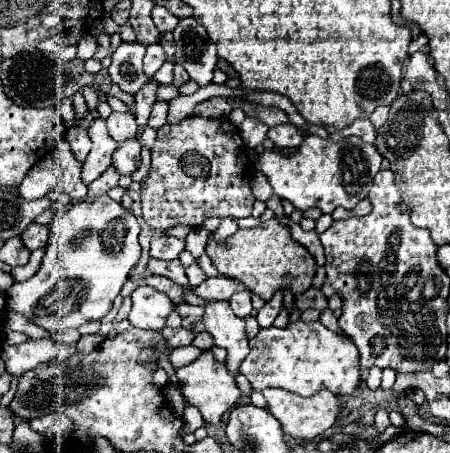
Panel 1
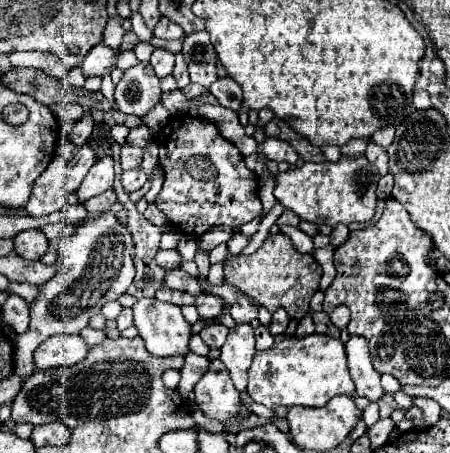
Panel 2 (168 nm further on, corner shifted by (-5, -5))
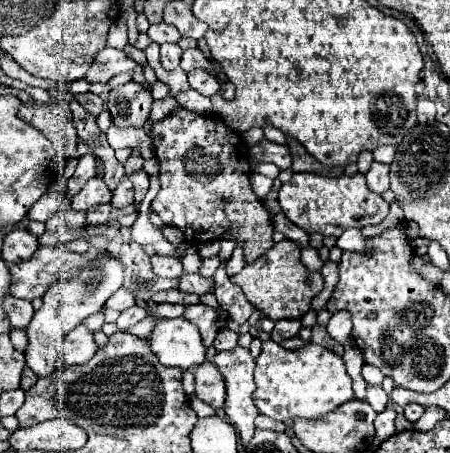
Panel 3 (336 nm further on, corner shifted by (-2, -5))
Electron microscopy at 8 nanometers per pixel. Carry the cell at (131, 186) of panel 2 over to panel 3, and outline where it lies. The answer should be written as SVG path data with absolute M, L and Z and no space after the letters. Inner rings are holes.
M123 178L121 184L119 184L119 186L115 188L115 192L113 192L111 204L117 206L117 208L125 208L125 206L129 206L131 202L133 202L133 184L131 184L127 178Z

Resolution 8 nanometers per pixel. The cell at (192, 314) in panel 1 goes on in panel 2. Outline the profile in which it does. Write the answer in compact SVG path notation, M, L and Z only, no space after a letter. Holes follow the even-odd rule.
M210 324L200 332L200 336L210 348L222 348L228 336L228 328L224 324Z

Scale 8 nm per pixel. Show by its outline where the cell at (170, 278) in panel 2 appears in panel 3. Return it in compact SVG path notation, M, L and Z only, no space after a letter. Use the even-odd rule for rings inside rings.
M183 274L179 278L179 290L181 292L191 292L191 294L213 292L213 280L203 278L201 274Z

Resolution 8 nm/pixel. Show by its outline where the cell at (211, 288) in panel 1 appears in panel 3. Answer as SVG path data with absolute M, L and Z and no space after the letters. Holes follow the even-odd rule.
M191 304L185 308L183 318L187 318L191 324L195 324L203 336L203 344L211 346L215 336L217 336L217 328L213 326L217 312L205 304Z

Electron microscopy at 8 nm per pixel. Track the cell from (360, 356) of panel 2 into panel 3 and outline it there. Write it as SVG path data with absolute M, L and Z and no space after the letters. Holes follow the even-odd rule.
M367 384L367 398L365 400L371 404L371 408L375 412L381 412L381 410L385 410L389 396L385 394L385 390L379 384L373 384L373 386Z

